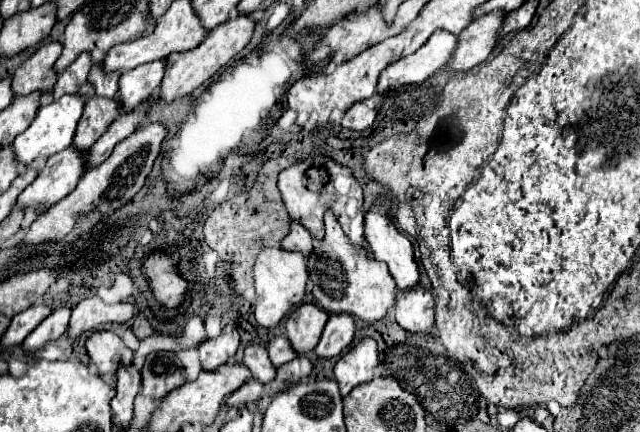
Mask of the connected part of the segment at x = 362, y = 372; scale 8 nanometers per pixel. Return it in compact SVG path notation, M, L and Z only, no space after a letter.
M373 339L359 341L347 355L343 355L335 363L335 381L339 383L341 397L349 395L353 387L371 381L377 365L379 355L377 355L377 343Z

